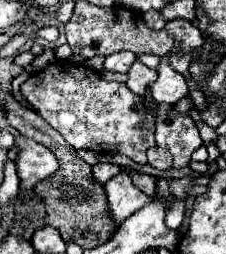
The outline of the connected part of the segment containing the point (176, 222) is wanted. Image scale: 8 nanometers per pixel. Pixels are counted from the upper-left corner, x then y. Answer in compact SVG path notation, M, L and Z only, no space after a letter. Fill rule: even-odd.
M170 200L168 202L170 208L166 210L166 226L168 228L180 228L182 220L184 220L184 200Z

